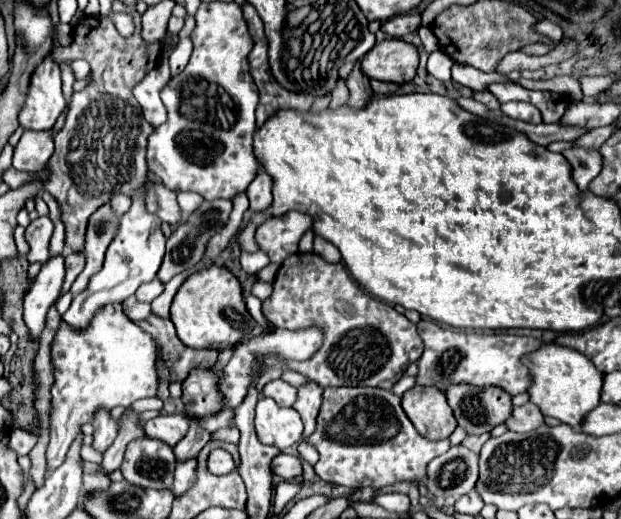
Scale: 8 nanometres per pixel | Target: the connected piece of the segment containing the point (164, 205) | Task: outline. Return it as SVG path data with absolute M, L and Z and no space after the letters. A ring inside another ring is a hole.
M162 184L156 186L148 186L148 194L146 194L146 208L150 212L154 212L162 222L168 222L172 226L182 222L182 210L178 206L176 200L176 192L168 190Z

